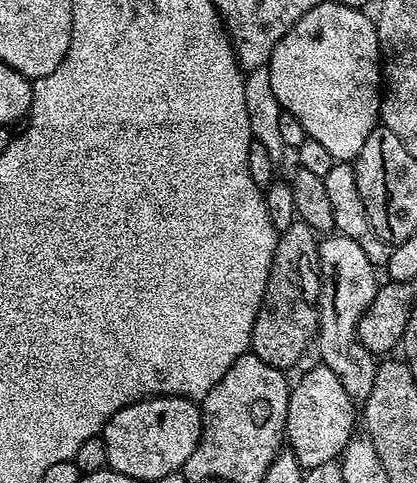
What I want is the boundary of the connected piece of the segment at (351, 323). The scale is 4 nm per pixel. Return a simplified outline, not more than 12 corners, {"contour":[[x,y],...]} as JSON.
{"contour":[[319,244],[317,348],[351,402],[373,390],[359,318],[377,290],[361,245]]}

